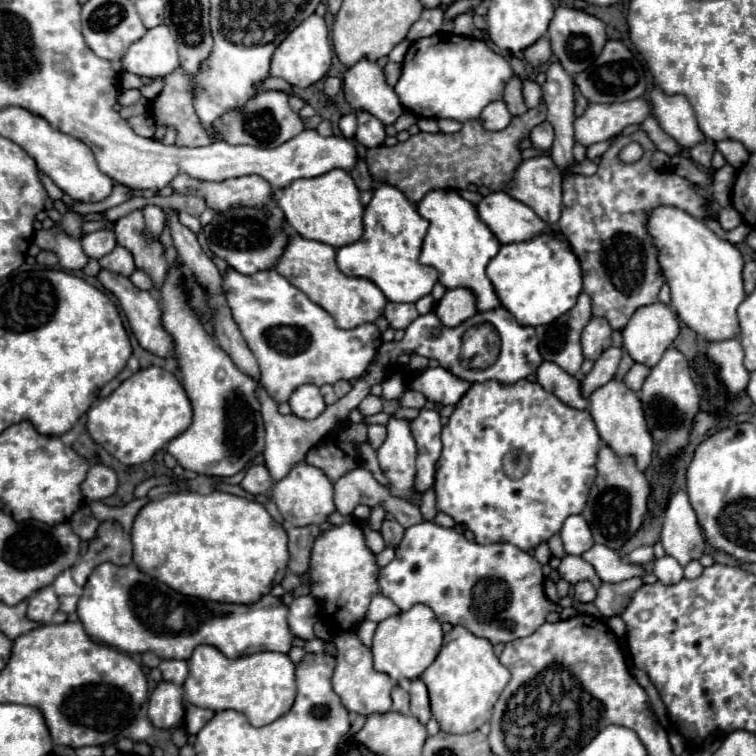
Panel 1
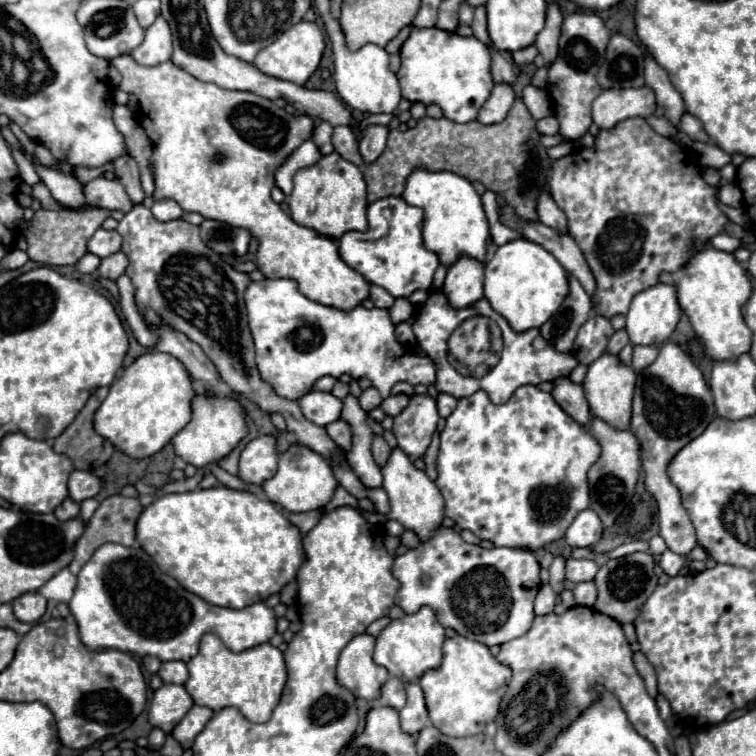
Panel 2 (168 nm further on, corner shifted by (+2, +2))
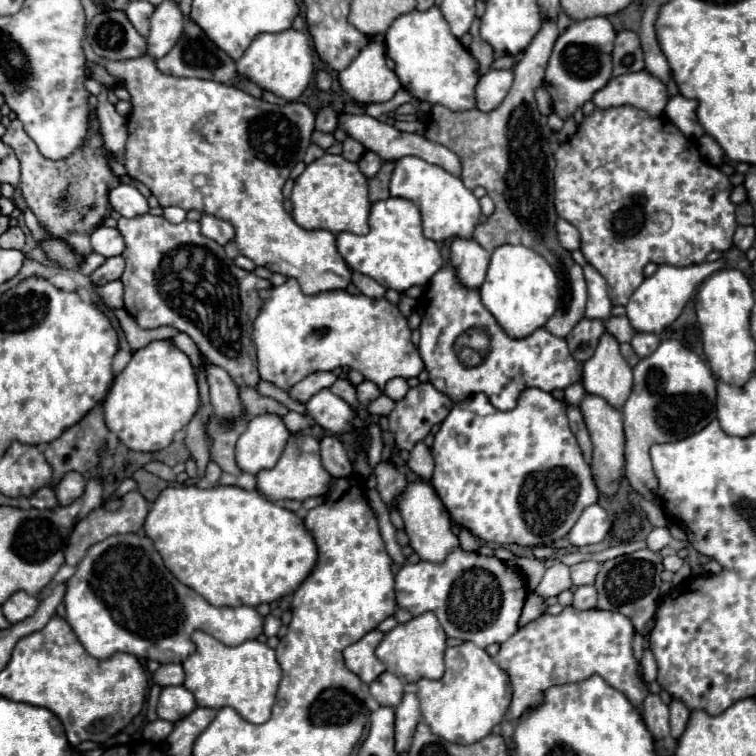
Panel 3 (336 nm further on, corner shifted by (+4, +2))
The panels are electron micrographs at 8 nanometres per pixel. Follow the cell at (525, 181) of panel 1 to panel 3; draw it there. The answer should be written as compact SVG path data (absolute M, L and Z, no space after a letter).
M558 220L556 228L558 228L560 244L562 244L566 250L572 252L572 250L578 250L578 248L580 248L580 234L578 234L578 230L576 230L570 222L566 222L566 220Z

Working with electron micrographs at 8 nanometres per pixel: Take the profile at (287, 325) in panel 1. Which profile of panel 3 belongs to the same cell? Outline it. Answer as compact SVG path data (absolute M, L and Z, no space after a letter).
M288 278L282 286L274 286L270 290L262 290L264 306L260 316L254 320L254 344L258 356L258 372L262 380L276 384L282 390L290 390L296 382L306 378L316 370L334 370L338 366L348 366L358 370L366 380L374 382L380 390L390 378L402 376L412 378L424 370L424 362L412 344L412 330L408 326L406 316L398 310L396 304L386 298L374 300L364 294L352 294L346 290L328 290L320 294L304 294L300 284L294 278Z

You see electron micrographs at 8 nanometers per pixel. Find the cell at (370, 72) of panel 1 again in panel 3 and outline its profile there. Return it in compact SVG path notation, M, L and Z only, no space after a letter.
M374 40L338 74L338 78L346 94L358 104L388 102L402 86L396 72L386 66L384 44Z

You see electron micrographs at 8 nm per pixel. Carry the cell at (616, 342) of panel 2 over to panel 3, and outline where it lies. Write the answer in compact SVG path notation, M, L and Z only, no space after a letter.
M612 316L606 322L606 330L618 340L618 342L630 342L636 334L636 330L630 326L630 320L626 316Z

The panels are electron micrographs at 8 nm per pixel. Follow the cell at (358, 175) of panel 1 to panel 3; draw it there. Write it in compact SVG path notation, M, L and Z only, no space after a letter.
M320 108L316 114L316 130L334 132L338 126L338 114L332 108Z

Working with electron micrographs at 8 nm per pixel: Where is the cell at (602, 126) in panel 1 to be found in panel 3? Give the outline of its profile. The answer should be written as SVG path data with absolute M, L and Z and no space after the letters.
M640 70L638 74L622 74L622 78L612 78L598 94L594 94L594 104L598 108L630 104L646 110L652 116L660 116L666 108L666 102L666 84L646 70Z

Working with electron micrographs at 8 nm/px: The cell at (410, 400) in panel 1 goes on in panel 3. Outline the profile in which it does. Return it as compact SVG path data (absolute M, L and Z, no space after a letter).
M378 396L374 402L370 402L370 406L366 406L366 410L372 414L372 416L388 416L394 408L394 400L390 400L388 396Z

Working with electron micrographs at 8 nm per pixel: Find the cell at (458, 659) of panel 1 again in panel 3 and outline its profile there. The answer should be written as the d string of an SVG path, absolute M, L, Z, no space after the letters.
M464 642L446 650L446 672L440 680L418 680L420 710L434 734L454 744L474 744L500 724L510 706L512 690L508 674L486 654L486 650Z

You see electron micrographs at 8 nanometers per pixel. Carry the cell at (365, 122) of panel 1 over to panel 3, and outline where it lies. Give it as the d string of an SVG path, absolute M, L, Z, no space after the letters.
M366 152L366 154L358 160L358 166L360 166L360 170L362 170L362 174L364 174L366 178L374 178L376 172L380 170L380 166L382 166L382 160L380 160L380 156L378 156L376 152Z

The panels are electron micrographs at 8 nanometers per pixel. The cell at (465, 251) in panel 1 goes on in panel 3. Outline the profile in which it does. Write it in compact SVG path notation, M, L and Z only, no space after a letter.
M406 156L394 162L394 172L390 178L390 196L400 196L416 202L422 212L424 236L436 242L442 242L454 236L472 238L472 232L480 222L478 198L462 184L462 180L422 158Z

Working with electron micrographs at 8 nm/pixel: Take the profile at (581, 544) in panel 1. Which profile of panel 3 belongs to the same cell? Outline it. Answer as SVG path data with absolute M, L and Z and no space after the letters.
M600 504L588 506L580 520L574 524L574 528L568 532L568 540L574 546L586 546L586 544L598 544L606 538L612 522L608 520L606 510Z

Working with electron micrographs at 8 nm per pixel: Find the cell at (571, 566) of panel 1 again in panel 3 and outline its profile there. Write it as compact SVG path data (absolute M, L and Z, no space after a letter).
M580 562L580 564L574 564L570 566L570 574L572 574L572 582L576 586L584 586L584 584L594 584L594 578L600 570L600 564L598 562Z

